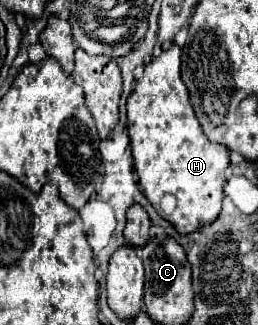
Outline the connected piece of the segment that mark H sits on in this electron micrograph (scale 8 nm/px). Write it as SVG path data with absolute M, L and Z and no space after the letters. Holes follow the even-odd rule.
M177 44L169 46L169 50L161 50L159 56L153 56L127 98L127 132L135 172L145 196L161 217L177 228L177 232L189 234L203 224L213 222L221 212L229 148L205 138L189 104L189 92L185 90L179 68L181 48ZM167 194L175 196L177 201L171 214L163 213L160 206L161 199Z

